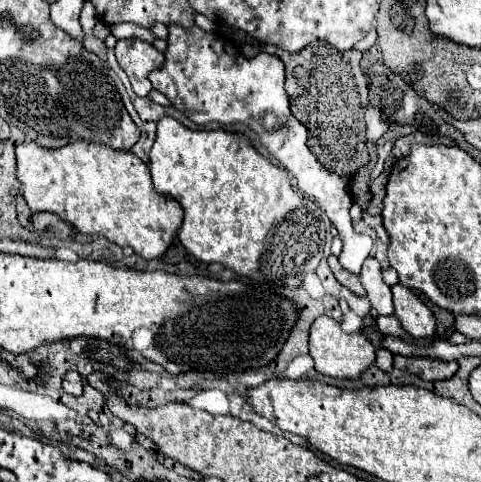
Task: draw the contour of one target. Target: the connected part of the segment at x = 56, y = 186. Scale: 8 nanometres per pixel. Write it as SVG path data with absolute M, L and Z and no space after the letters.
M75 141L75 143L69 143L65 147L59 147L59 149L45 149L37 143L21 143L17 145L15 149L17 153L17 171L15 171L15 177L19 179L19 183L23 185L21 187L21 195L25 197L27 205L31 211L49 211L49 213L55 213L59 215L63 221L71 223L77 231L81 233L87 233L87 235L103 235L107 237L109 241L117 243L119 247L131 247L135 253L139 253L143 259L155 259L159 255L163 255L167 251L167 247L171 245L173 237L177 235L177 229L179 229L179 223L183 219L183 209L179 207L179 203L175 203L175 199L167 197L167 195L159 195L155 189L153 189L153 183L151 183L151 175L149 175L149 167L137 157L133 155L131 151L119 151L119 149L111 149L103 143L93 143L93 141Z

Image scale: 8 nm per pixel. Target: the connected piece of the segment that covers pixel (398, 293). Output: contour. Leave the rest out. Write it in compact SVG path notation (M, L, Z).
M397 283L393 289L395 317L401 327L415 339L427 339L435 333L435 317L433 311L407 287Z

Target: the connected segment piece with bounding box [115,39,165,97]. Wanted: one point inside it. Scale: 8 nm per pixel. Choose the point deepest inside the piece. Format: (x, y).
(137, 58)

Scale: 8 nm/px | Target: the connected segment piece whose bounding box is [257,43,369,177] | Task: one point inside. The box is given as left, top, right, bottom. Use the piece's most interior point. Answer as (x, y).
(327, 89)

